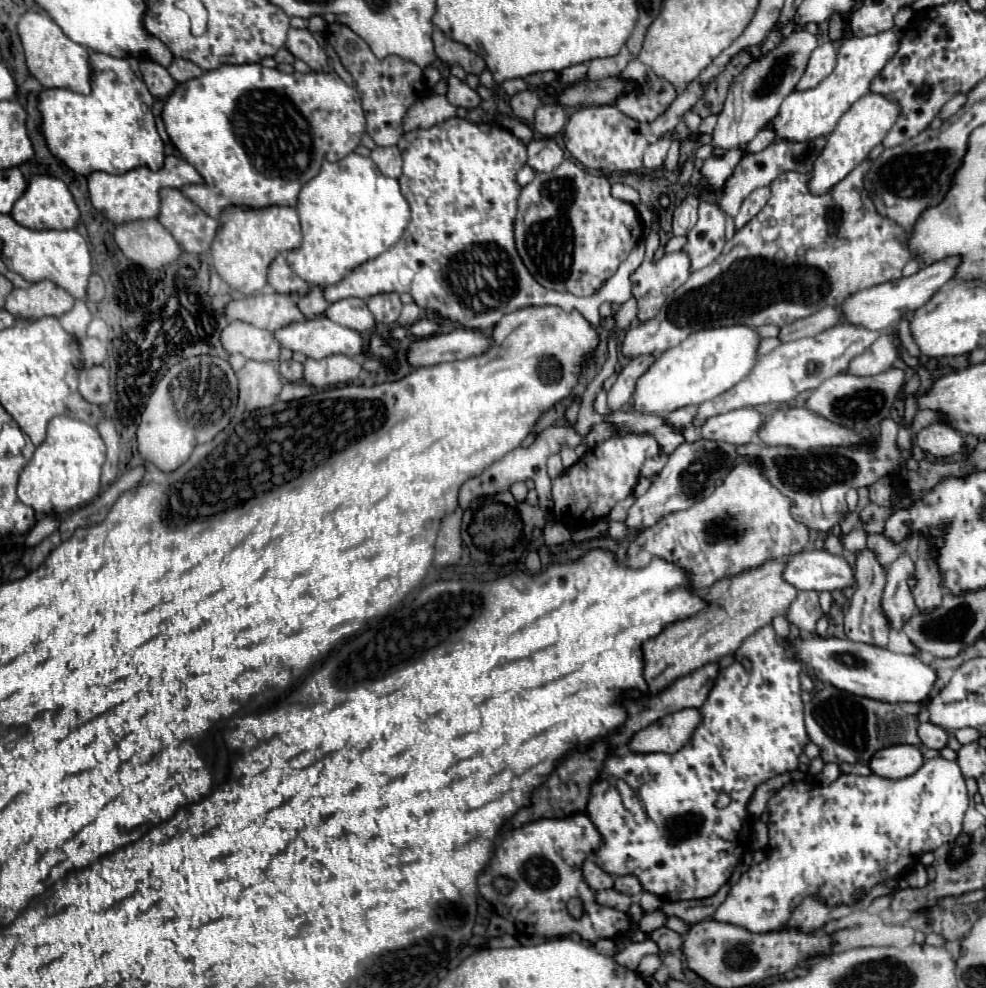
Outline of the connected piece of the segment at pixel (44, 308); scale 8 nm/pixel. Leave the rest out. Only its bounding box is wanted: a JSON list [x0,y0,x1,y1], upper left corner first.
[5,281,75,319]

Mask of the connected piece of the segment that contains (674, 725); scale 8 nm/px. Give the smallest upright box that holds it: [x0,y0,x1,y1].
[629,709,701,753]

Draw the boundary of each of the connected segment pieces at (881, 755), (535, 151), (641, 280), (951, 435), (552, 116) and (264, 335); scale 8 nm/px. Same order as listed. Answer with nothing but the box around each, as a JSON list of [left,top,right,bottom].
[[869,745,923,779],[527,139,563,173],[633,253,689,319],[915,423,963,459],[533,103,567,137],[221,321,281,361]]

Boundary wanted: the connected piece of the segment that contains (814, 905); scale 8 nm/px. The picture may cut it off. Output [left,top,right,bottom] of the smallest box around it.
[785,897,833,933]

